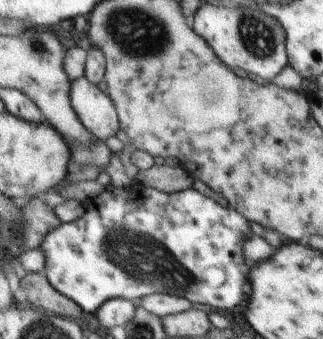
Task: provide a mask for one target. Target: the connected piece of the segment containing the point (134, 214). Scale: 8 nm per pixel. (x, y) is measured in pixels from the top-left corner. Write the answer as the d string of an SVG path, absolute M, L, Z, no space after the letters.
M136 183L130 188L106 188L104 192L95 197L92 201L88 201L84 208L82 218L71 223L62 223L55 231L49 232L47 237L41 244L41 249L46 257L46 266L44 275L49 280L49 283L62 293L66 298L70 298L75 304L79 304L82 312L85 314L94 314L97 308L108 300L125 298L125 300L140 300L145 295L160 293L172 295L182 298L187 298L192 304L201 304L209 310L233 310L239 304L245 305L245 294L249 294L249 270L245 264L247 260L243 255L243 237L253 235L250 222L242 217L239 212L236 212L232 207L221 206L219 202L203 196L201 192L197 192L193 187L187 188L177 193L167 193L153 189L152 187L145 188L143 185Z

